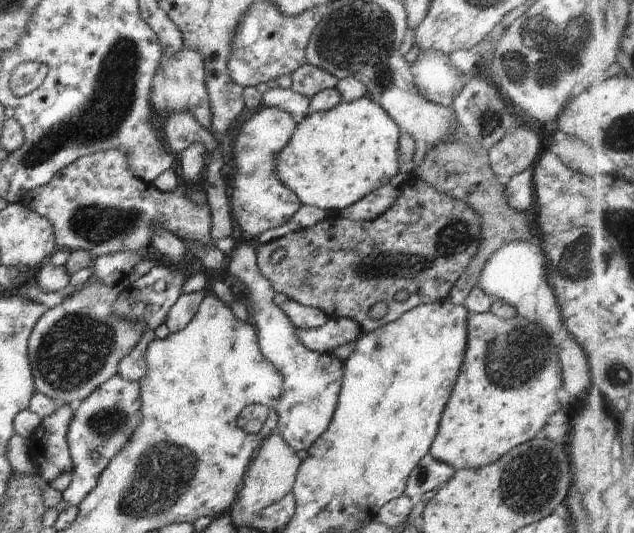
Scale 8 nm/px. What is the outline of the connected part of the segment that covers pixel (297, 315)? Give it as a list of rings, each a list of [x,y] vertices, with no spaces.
[[[276,293],[274,296],[274,304],[278,304],[279,308],[294,324],[296,329],[307,331],[308,329],[320,329],[330,319],[322,310],[313,307],[306,307],[286,296]]]

